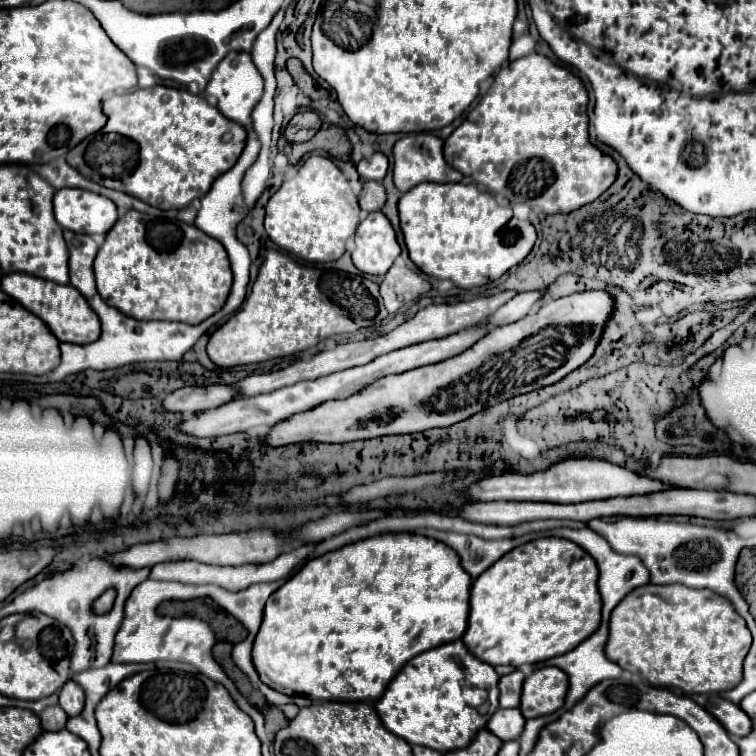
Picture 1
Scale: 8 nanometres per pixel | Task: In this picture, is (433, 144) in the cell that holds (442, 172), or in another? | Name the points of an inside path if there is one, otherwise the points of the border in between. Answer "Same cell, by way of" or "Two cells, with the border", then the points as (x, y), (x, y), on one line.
Same cell, by way of (438, 162)

